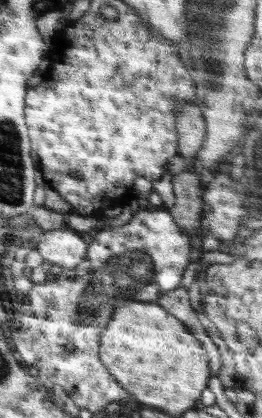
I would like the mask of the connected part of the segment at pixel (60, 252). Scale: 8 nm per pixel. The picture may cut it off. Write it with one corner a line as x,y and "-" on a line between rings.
70,227
46,230
34,247
44,258
44,262
58,265
65,271
72,272
86,256
86,241

